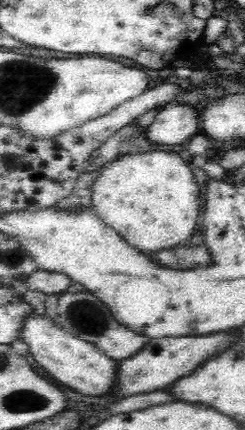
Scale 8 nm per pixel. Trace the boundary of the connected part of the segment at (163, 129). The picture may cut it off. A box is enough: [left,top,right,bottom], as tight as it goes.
[146,104,199,145]

